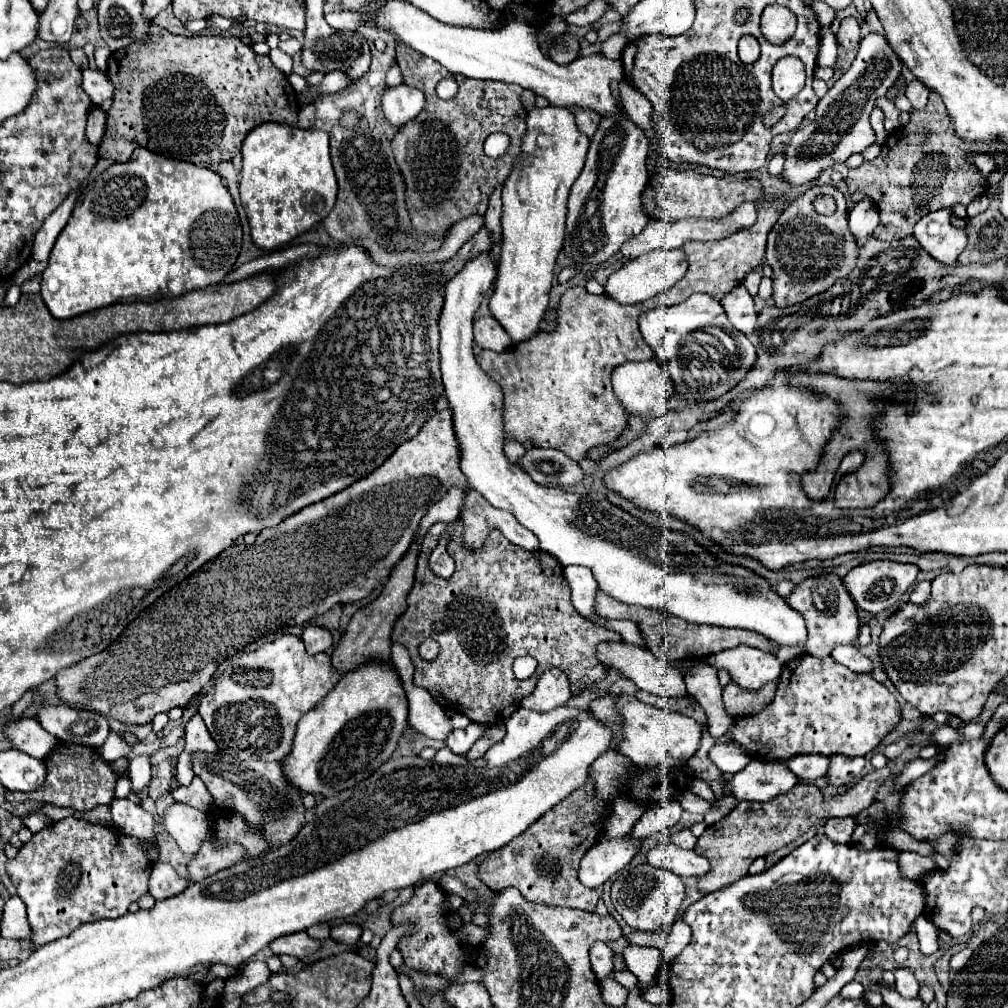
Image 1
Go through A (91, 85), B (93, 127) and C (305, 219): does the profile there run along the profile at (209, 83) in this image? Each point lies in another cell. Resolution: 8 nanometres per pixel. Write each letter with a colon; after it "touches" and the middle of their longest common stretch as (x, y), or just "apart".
A: touches (111, 83)
B: touches (105, 128)
C: touches (264, 123)

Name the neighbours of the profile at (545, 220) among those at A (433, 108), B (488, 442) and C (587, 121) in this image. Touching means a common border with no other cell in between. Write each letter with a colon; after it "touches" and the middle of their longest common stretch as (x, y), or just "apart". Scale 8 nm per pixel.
A: touches (520, 146)
B: touches (495, 277)
C: touches (577, 126)

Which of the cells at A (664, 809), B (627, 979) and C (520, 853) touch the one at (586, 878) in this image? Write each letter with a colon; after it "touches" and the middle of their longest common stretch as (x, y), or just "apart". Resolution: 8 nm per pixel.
A: touches (635, 838)
B: apart
C: touches (579, 864)

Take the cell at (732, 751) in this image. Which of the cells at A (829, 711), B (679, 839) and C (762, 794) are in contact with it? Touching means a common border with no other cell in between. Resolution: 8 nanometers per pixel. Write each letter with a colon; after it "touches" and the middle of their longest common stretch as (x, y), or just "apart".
A: touches (735, 745)
B: apart
C: touches (740, 769)

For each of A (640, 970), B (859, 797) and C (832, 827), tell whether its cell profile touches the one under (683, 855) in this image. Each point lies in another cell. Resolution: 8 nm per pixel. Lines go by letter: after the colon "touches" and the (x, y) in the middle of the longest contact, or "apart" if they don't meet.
A: apart
B: touches (707, 861)
C: apart

